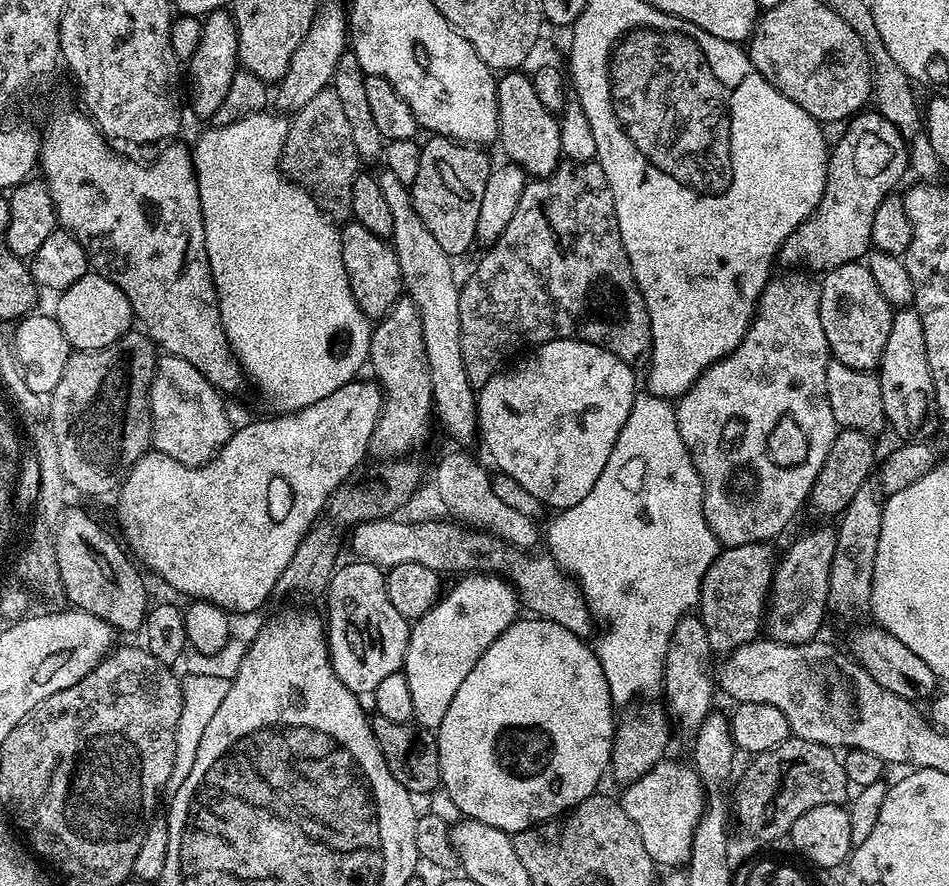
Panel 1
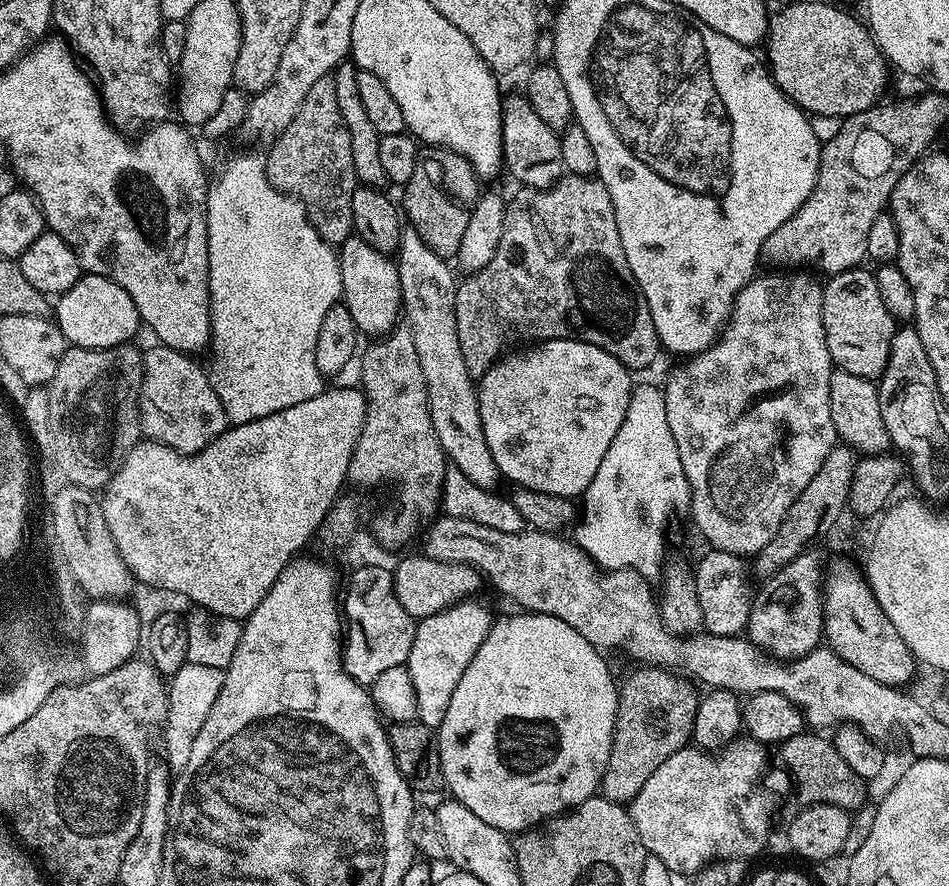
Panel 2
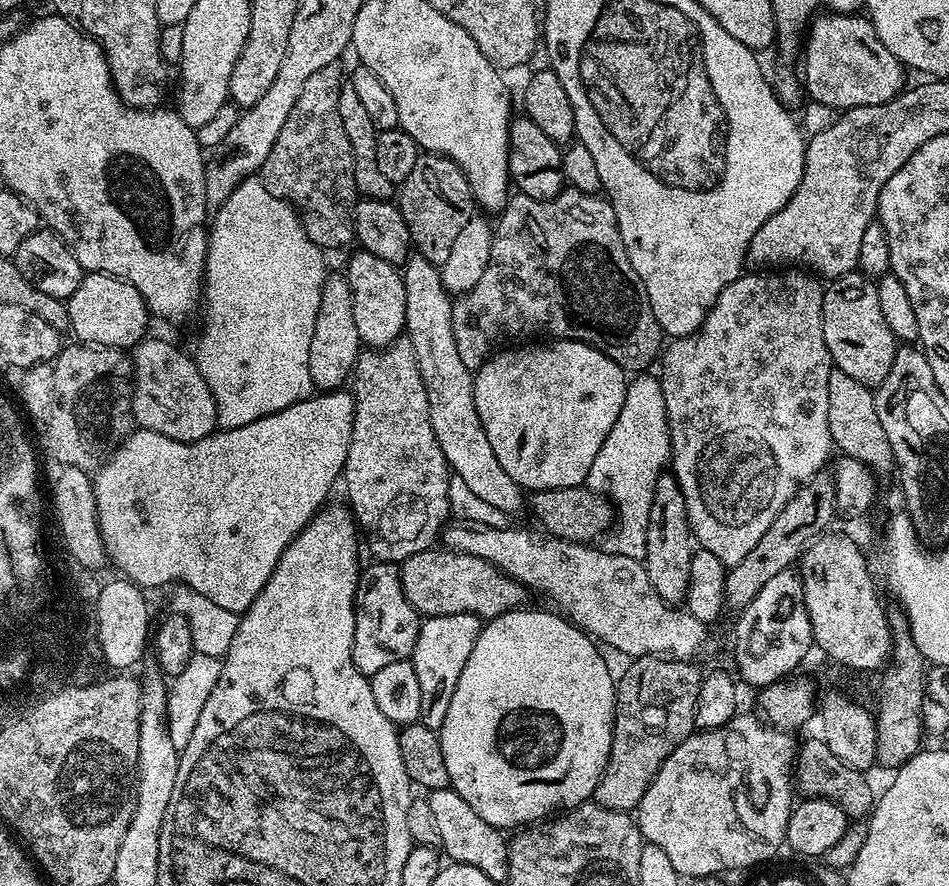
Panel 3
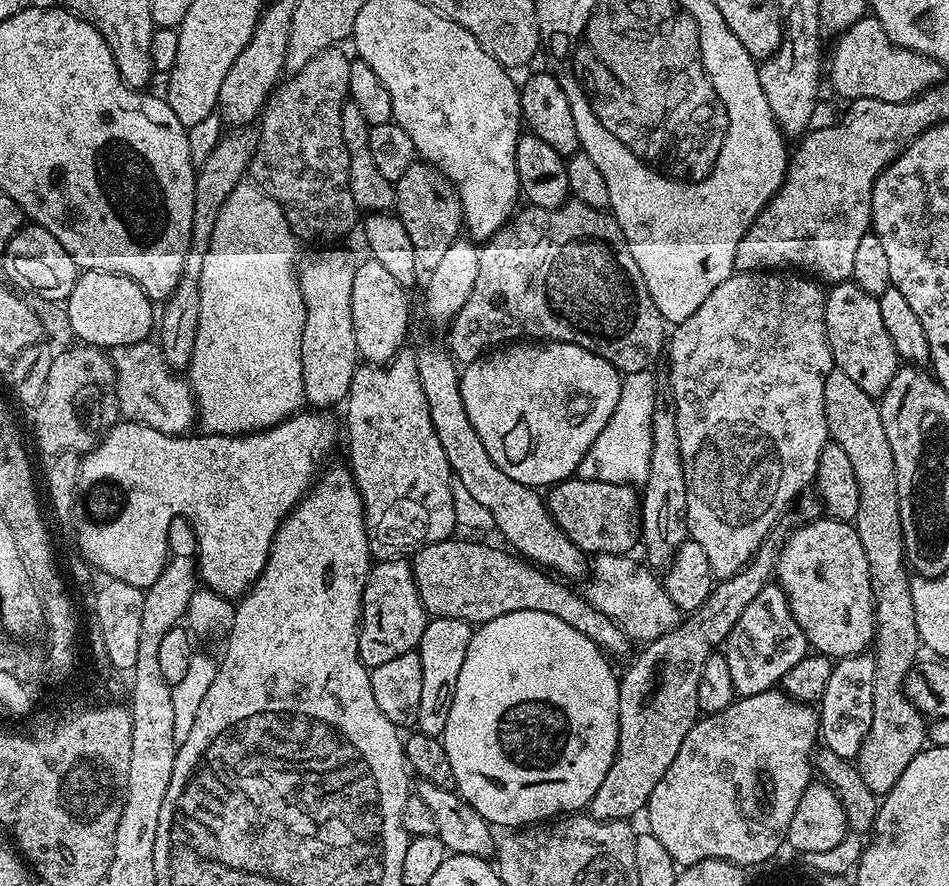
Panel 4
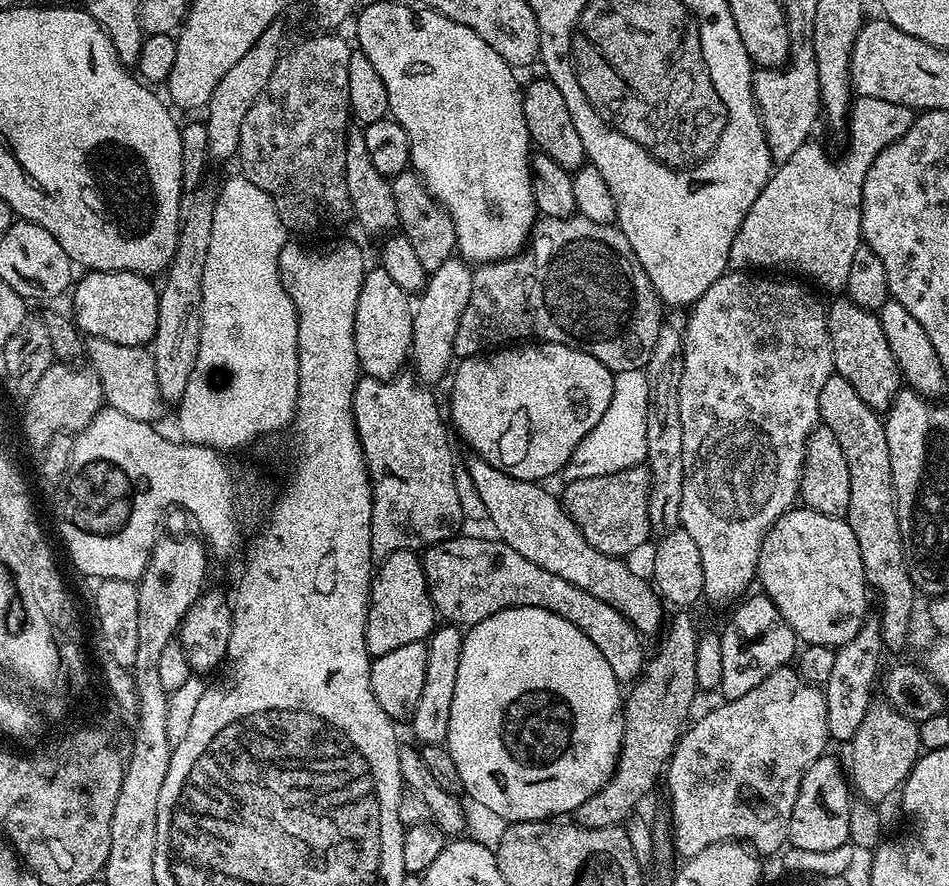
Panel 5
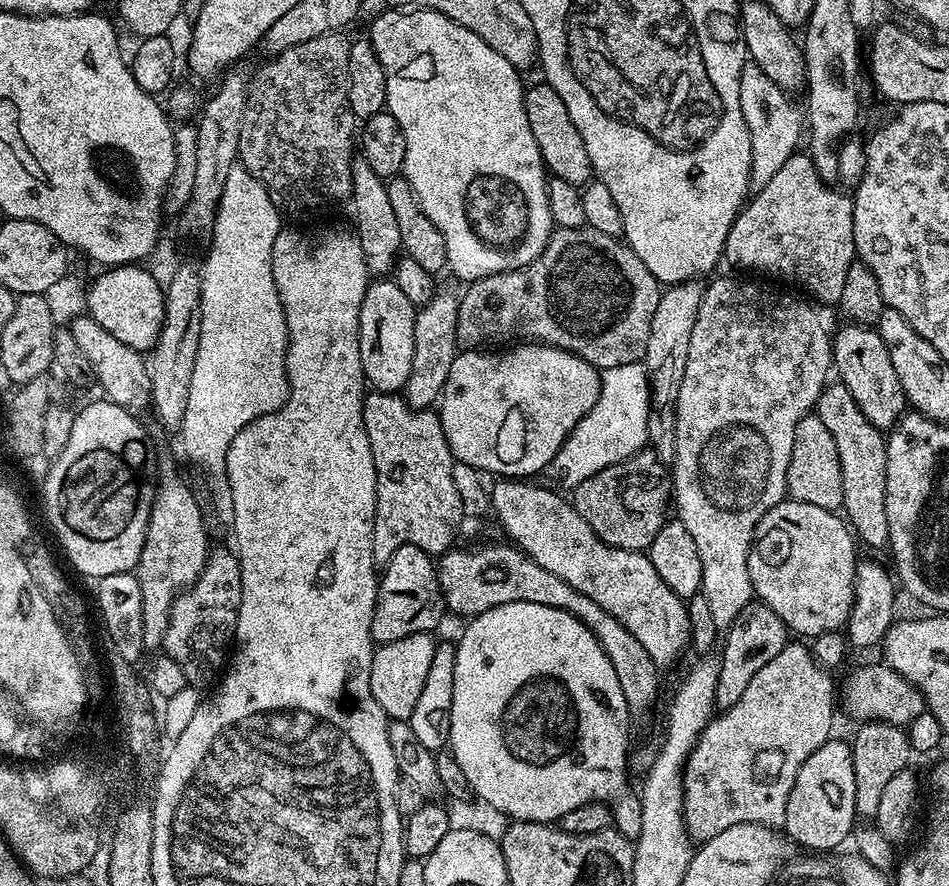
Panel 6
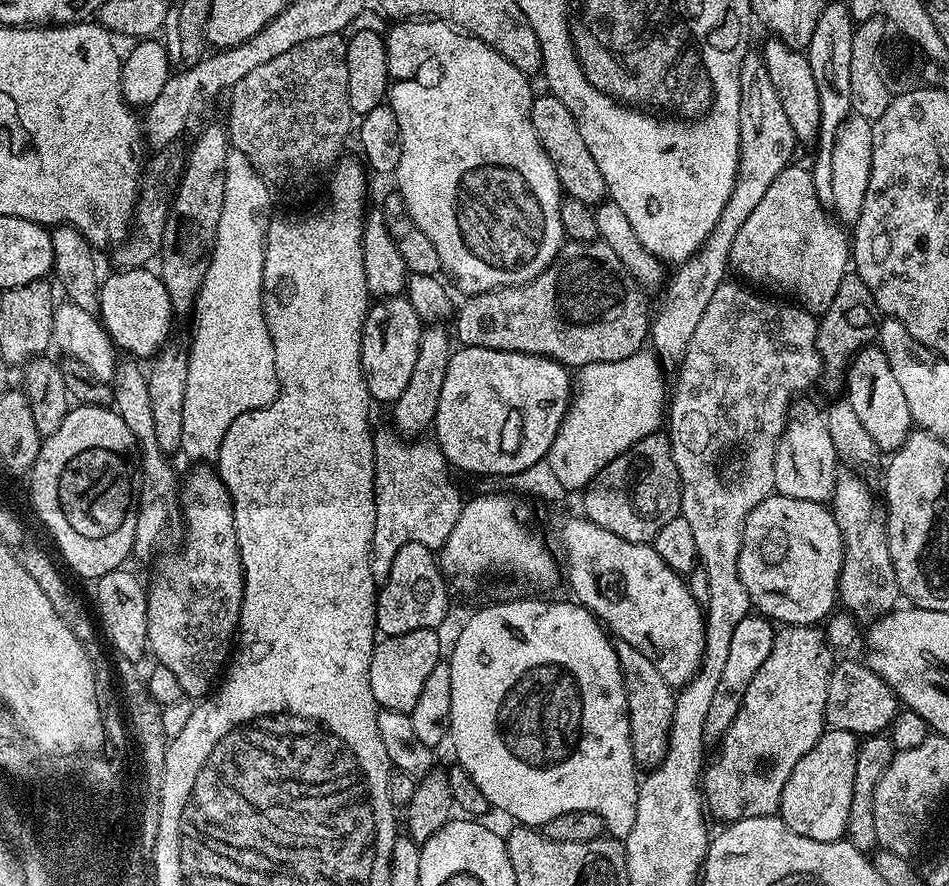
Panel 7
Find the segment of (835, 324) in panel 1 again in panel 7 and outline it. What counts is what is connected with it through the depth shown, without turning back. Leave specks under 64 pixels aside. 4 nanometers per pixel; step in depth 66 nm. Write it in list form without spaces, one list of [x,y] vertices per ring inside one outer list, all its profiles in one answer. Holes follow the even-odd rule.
[[[865,346],[856,353],[848,362],[846,377],[848,376],[848,392],[846,399],[854,411],[862,426],[874,438],[874,442],[880,448],[881,453],[891,454],[897,452],[906,442],[906,438],[914,431],[910,405],[898,387],[898,381],[894,379],[894,370],[890,370],[890,362],[886,362],[886,354],[882,354],[879,346]]]

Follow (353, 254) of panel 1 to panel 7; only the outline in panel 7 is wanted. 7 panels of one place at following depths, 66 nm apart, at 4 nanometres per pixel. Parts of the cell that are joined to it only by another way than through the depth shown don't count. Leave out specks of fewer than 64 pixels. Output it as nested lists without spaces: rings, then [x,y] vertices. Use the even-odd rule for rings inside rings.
[[[386,296],[377,299],[369,307],[364,319],[362,334],[362,370],[366,378],[368,394],[373,401],[391,405],[410,383],[410,374],[418,358],[418,342],[422,321],[414,314],[414,306],[403,296]]]

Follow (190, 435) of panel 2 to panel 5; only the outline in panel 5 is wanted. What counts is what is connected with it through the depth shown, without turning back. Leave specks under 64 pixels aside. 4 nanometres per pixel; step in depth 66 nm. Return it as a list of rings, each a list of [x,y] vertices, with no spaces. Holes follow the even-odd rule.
[[[88,336],[86,360],[102,382],[107,407],[118,410],[130,418],[149,422],[156,422],[156,419],[163,414],[166,401],[158,390],[158,374],[154,374],[154,358],[147,347],[118,346],[118,342]]]

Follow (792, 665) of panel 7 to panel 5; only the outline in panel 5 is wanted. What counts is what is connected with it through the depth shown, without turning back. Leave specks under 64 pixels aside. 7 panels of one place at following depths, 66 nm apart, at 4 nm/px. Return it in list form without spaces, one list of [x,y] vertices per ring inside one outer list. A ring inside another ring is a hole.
[[[785,666],[774,670],[754,690],[742,694],[742,698],[737,700],[724,700],[720,702],[717,708],[712,708],[692,729],[680,737],[676,743],[676,748],[668,760],[666,769],[666,784],[668,780],[668,812],[672,815],[672,832],[670,831],[670,840],[681,852],[681,857],[687,858],[698,854],[698,850],[706,850],[706,846],[711,844],[720,844],[723,840],[735,840],[751,846],[757,853],[764,852],[779,853],[781,849],[788,844],[788,827],[790,826],[790,814],[794,810],[794,798],[798,798],[798,786],[802,782],[802,773],[813,764],[817,758],[825,755],[827,744],[830,744],[830,737],[827,728],[826,698],[823,691],[815,684],[809,684],[807,680],[800,677],[799,671],[795,667]]]

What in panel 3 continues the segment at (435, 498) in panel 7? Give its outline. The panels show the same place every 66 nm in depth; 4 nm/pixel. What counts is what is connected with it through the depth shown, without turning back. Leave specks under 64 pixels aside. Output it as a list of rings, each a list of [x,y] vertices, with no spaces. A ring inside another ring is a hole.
[[[407,338],[395,340],[379,350],[361,351],[354,369],[354,426],[342,473],[342,488],[348,491],[347,503],[366,541],[366,548],[380,562],[399,562],[433,547],[441,539],[444,525],[449,523],[448,482],[450,469],[434,438],[430,426],[430,410],[426,402],[426,386],[414,358],[414,346]]]

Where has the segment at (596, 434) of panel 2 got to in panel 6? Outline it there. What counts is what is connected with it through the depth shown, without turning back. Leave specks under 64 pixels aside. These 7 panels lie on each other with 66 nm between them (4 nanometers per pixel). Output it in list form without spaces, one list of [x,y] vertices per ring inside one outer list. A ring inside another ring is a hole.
[[[524,342],[519,346],[512,346],[509,352],[504,350],[460,350],[457,351],[454,362],[450,362],[450,374],[444,383],[444,391],[438,401],[438,415],[442,422],[442,430],[446,434],[446,442],[452,451],[453,461],[460,461],[467,466],[477,469],[480,474],[493,472],[496,478],[532,478],[535,472],[540,472],[551,465],[554,454],[566,442],[566,438],[578,426],[578,422],[592,409],[594,402],[598,402],[600,393],[600,372],[590,362],[578,358],[572,352],[555,348],[549,344]]]

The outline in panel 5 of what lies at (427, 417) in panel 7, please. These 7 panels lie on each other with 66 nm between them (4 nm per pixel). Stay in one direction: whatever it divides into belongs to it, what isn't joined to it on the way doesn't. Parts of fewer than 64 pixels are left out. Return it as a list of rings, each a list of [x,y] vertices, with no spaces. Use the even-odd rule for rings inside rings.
[[[453,258],[442,262],[438,270],[430,273],[428,285],[419,293],[412,313],[412,351],[410,364],[419,383],[433,386],[449,375],[454,364],[454,334],[458,334],[458,322],[466,302],[470,302],[473,269],[463,259]]]

